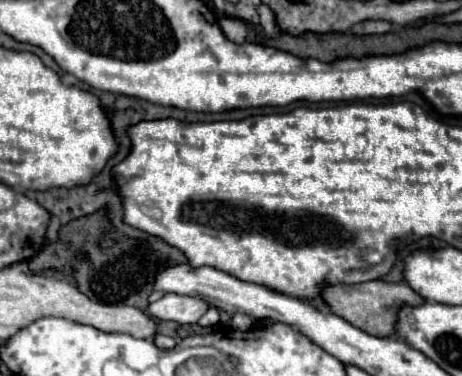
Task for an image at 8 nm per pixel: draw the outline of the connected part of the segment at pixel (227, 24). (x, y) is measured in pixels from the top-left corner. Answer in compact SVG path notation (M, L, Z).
M221 18L221 20L219 20L219 26L221 26L223 34L225 34L231 42L237 42L237 44L243 44L243 42L245 42L247 24L245 24L243 20L237 20L237 18Z

